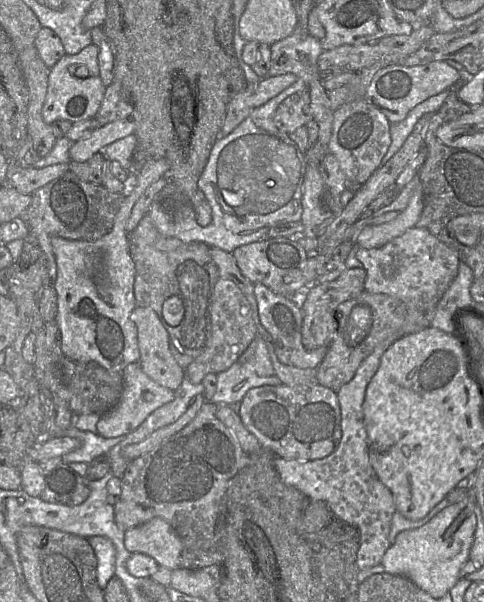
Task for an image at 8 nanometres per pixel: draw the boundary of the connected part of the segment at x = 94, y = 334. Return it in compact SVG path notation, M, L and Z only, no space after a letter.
M167 159L147 162L137 174L130 174L130 183L122 205L116 214L111 231L95 241L70 240L59 236L51 238L51 245L57 263L56 322L60 330L61 350L74 362L95 361L110 371L123 372L130 363L139 363L140 351L137 340L137 327L131 319L136 308L134 295L135 265L130 254L126 224L132 208L146 188L162 177L170 164Z

